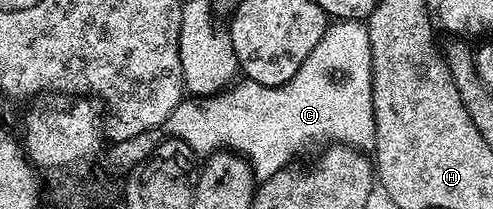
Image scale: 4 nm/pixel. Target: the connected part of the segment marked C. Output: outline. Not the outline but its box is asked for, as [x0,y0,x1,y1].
[162,20,376,182]

